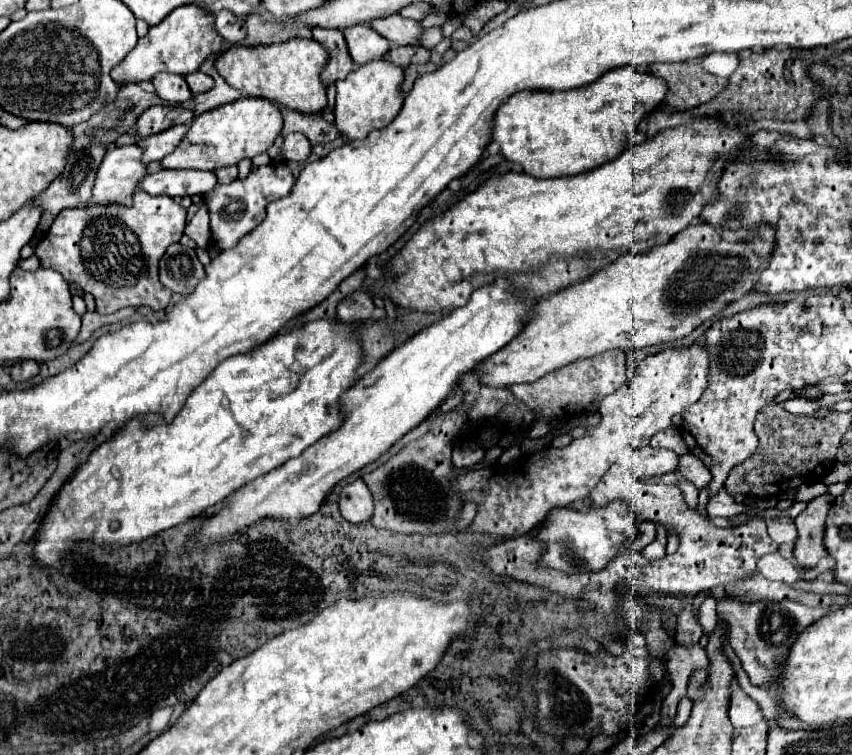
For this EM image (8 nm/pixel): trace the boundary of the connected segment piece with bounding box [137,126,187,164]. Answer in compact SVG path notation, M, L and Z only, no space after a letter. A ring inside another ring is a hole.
M175 126L169 128L165 132L161 132L159 136L149 136L139 140L137 144L145 150L143 152L143 162L153 162L153 160L163 160L163 156L167 156L171 150L177 148L177 144L183 140L187 132L187 126Z

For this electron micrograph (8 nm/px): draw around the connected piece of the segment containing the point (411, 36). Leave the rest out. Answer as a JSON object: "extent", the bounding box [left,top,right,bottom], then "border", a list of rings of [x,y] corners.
{"extent":[369,14,423,46],"border":[[[393,14],[387,18],[371,20],[369,26],[385,36],[393,46],[407,46],[407,44],[419,44],[419,36],[423,32],[421,24],[415,20],[407,20],[401,14]]]}

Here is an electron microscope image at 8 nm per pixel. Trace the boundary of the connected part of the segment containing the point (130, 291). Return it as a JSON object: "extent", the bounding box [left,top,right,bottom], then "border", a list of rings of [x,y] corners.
{"extent":[35,192,187,314],"border":[[[137,192],[133,206],[91,204],[63,210],[45,238],[37,244],[35,256],[43,268],[57,270],[67,282],[77,282],[97,300],[99,314],[113,314],[125,306],[149,306],[165,310],[173,294],[159,282],[159,260],[167,246],[179,242],[187,212],[169,196]]]}

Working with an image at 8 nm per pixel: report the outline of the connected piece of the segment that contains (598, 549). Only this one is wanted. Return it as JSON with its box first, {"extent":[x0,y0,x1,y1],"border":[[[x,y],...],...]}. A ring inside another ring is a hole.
{"extent":[537,500,639,574],"border":[[[613,500],[605,506],[587,506],[587,510],[575,510],[575,508],[555,508],[547,518],[537,534],[537,540],[545,544],[545,552],[541,554],[541,564],[545,568],[561,570],[565,574],[581,574],[581,572],[597,572],[617,556],[621,544],[627,540],[633,540],[639,536],[639,520],[631,512],[631,504],[627,500]]]}

